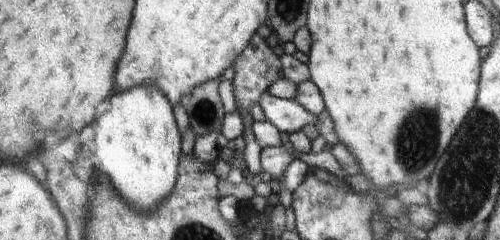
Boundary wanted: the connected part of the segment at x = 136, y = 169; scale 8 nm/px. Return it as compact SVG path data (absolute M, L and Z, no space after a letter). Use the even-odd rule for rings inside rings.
M137 86L137 88L129 90L129 92L114 93L107 106L101 111L99 117L94 122L93 128L96 134L94 137L96 151L95 158L93 158L93 164L95 164L95 166L93 166L93 164L89 166L95 168L95 170L103 168L103 170L111 176L111 180L113 180L113 184L117 186L117 190L121 192L121 196L125 196L133 206L137 206L137 208L141 208L141 210L157 210L163 200L173 198L173 193L177 190L177 181L180 180L181 158L184 157L183 138L181 137L179 124L177 124L177 116L175 116L175 106L173 106L173 103L169 100L168 94L165 94L159 86Z

